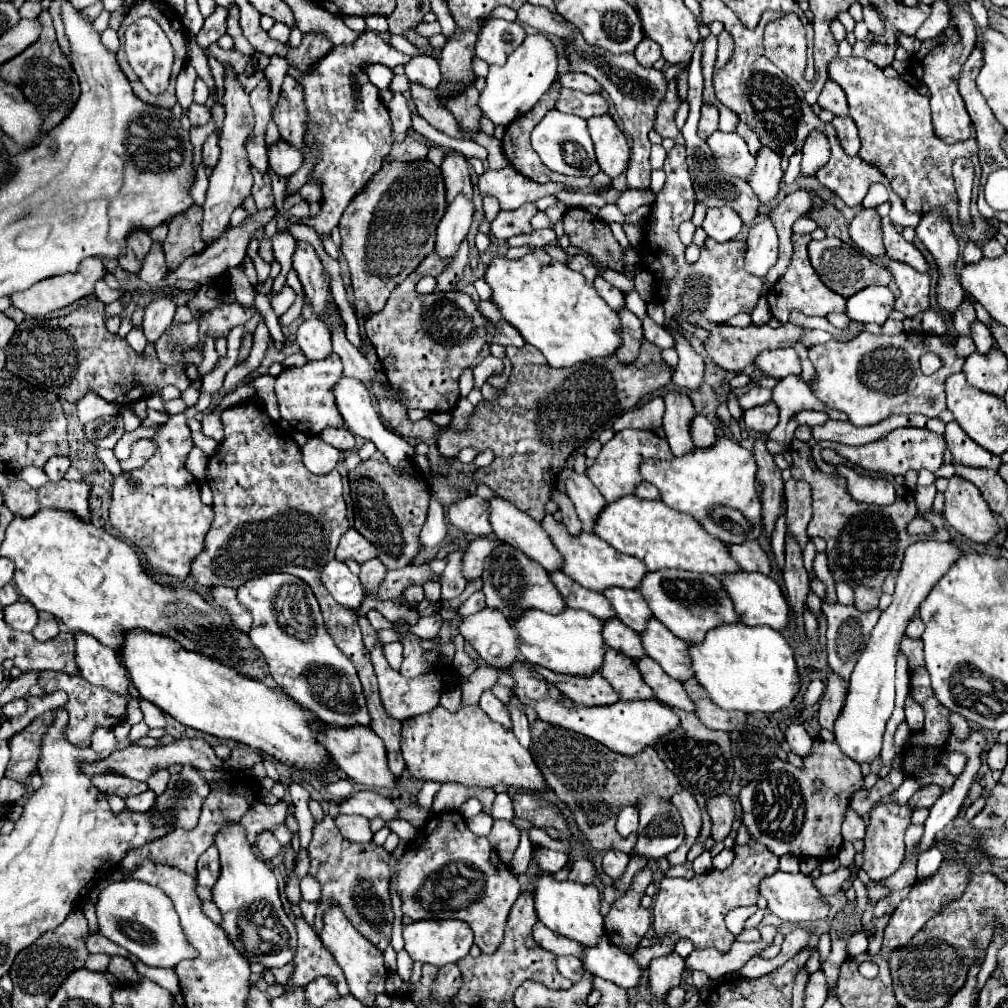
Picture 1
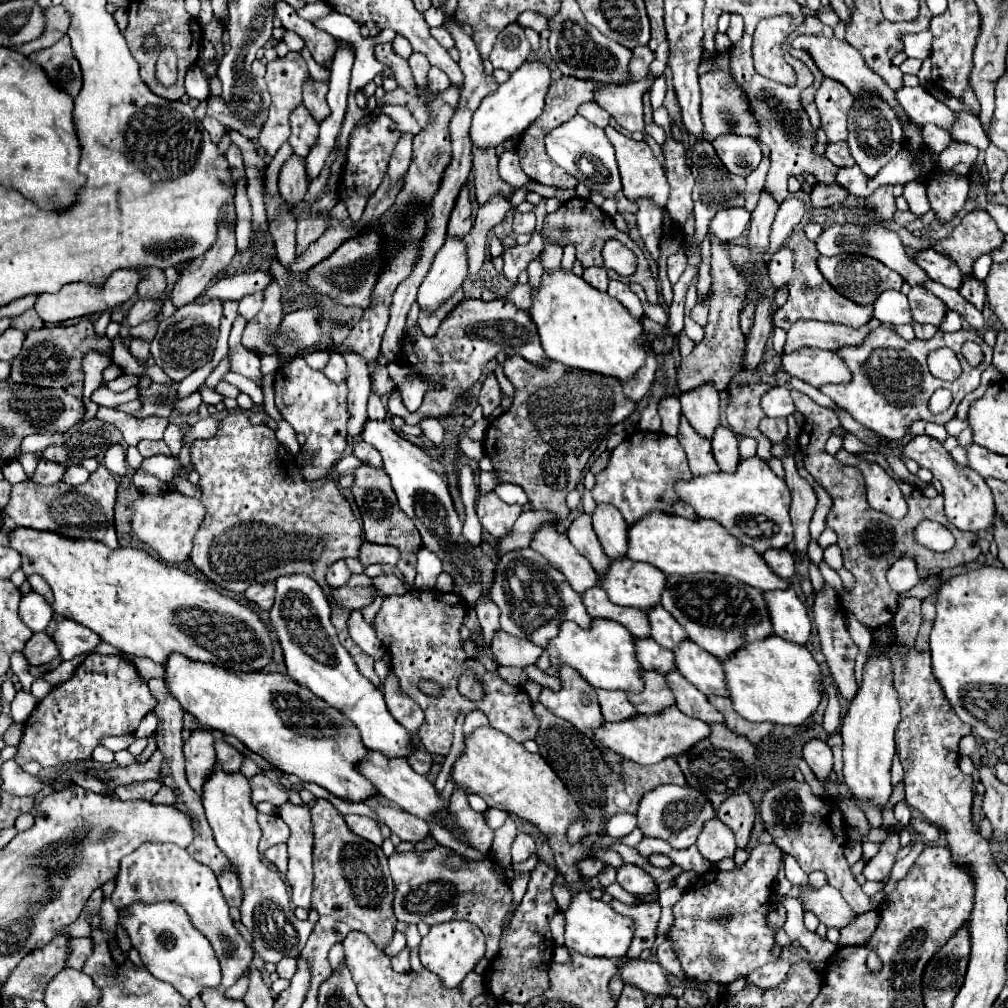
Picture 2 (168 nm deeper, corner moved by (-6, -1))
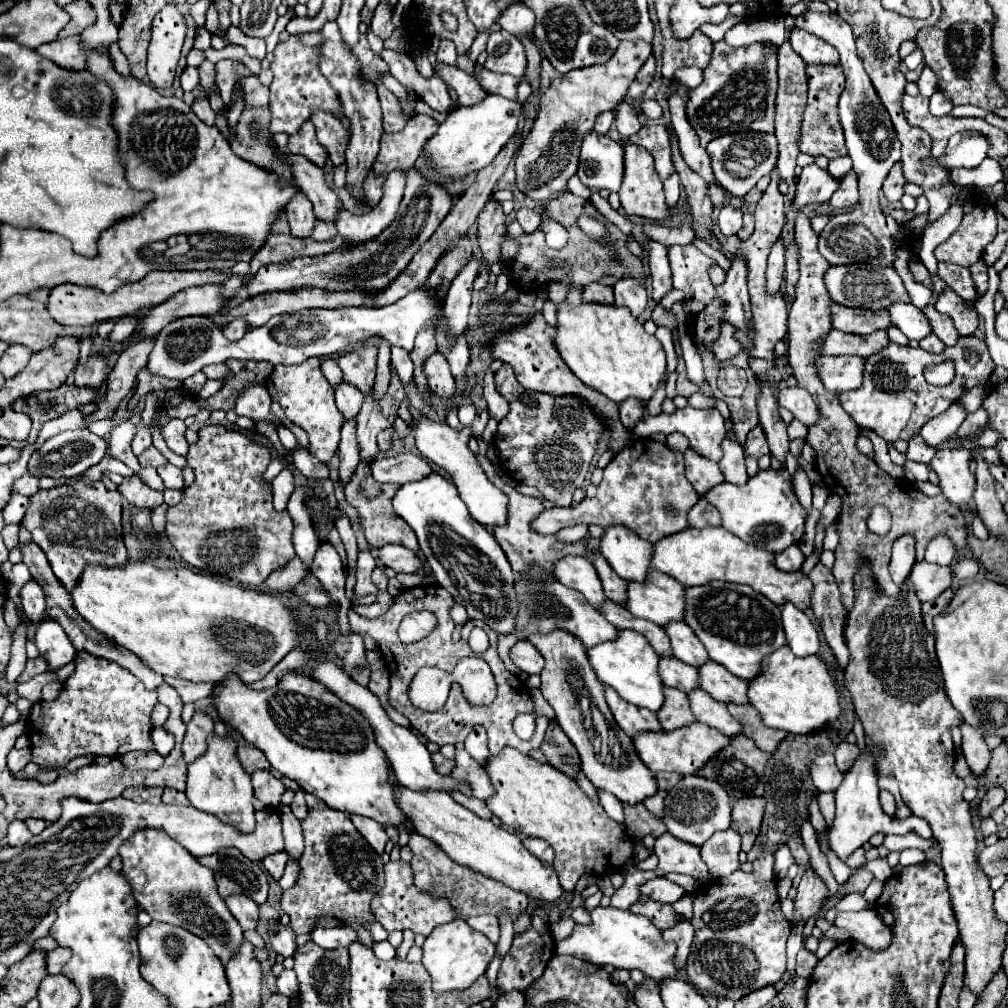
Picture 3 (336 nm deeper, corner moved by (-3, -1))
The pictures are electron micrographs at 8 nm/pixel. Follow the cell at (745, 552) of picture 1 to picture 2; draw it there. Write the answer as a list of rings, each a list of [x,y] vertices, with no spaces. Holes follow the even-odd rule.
[[[768,549],[764,553],[764,559],[770,565],[770,569],[774,569],[774,573],[778,573],[780,577],[790,579],[794,575],[796,557],[790,549]]]

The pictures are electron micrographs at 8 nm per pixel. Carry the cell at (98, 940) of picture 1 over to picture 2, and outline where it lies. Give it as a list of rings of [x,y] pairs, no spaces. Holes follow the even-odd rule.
[[[88,937],[84,939],[70,939],[68,941],[68,961],[66,961],[66,967],[70,969],[82,969],[84,961],[88,959],[88,953],[92,953],[92,941]]]

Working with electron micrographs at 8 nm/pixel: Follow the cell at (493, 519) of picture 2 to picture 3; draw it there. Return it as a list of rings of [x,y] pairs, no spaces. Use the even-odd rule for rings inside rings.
[[[479,437],[477,443],[479,443],[479,453],[475,453],[477,463],[481,465],[481,469],[483,469],[485,475],[489,477],[489,481],[493,481],[493,483],[495,483],[495,485],[497,485],[497,487],[509,497],[509,505],[507,505],[507,521],[505,521],[505,525],[495,525],[495,527],[493,527],[493,535],[495,535],[497,543],[501,545],[501,549],[505,551],[509,563],[511,563],[511,567],[513,567],[513,571],[521,571],[525,563],[529,563],[529,561],[537,561],[547,573],[551,573],[551,565],[553,565],[553,561],[557,561],[557,559],[561,559],[561,557],[565,557],[565,555],[583,555],[583,557],[585,557],[585,555],[587,555],[587,545],[585,545],[585,541],[577,541],[577,543],[565,545],[565,543],[559,543],[553,535],[539,535],[539,533],[531,531],[529,521],[531,521],[533,517],[537,517],[537,515],[543,511],[543,505],[541,505],[537,499],[533,499],[533,497],[525,497],[525,495],[521,495],[515,487],[507,485],[507,483],[495,473],[493,463],[487,459],[487,447],[489,447],[489,443],[487,443],[483,437]]]

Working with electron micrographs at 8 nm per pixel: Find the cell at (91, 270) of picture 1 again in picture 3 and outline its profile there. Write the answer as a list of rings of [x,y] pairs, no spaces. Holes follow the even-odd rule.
[[[151,271],[141,281],[121,285],[121,289],[117,289],[117,293],[111,293],[111,295],[105,295],[93,287],[79,287],[73,283],[63,283],[63,285],[57,285],[51,289],[47,309],[49,309],[49,315],[53,319],[57,319],[57,323],[61,323],[61,325],[93,325],[93,323],[101,323],[101,321],[109,321],[109,319],[137,315],[139,309],[155,307],[155,305],[163,303],[165,299],[169,299],[171,295],[175,295],[177,291],[187,289],[191,285],[223,283],[223,281],[225,281],[225,275],[221,275],[219,271],[169,271],[169,273]]]

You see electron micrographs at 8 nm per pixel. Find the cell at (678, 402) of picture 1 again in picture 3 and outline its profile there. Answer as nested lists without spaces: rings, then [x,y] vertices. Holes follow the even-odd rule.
[[[687,449],[683,453],[683,457],[685,457],[687,479],[695,487],[699,497],[703,497],[703,493],[707,489],[711,489],[713,485],[723,481],[723,475],[721,475],[721,471],[719,471],[715,461],[709,461],[707,457],[701,457],[701,455],[693,453],[693,449]]]

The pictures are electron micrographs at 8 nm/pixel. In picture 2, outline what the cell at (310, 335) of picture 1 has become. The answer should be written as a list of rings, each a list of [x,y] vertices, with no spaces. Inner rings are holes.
[[[330,353],[330,361],[328,361],[326,369],[324,369],[324,375],[334,383],[344,383],[348,379],[348,369],[346,369],[344,359],[340,355],[336,355],[336,353]]]

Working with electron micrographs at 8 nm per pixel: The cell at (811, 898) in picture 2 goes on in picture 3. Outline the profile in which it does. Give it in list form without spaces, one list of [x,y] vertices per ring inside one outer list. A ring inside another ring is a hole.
[[[837,911],[837,917],[833,921],[839,929],[849,931],[851,939],[867,945],[869,949],[885,949],[891,943],[891,931],[883,925],[877,911]]]

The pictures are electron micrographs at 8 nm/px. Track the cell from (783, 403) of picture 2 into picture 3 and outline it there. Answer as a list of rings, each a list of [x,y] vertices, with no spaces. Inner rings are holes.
[[[785,387],[777,393],[777,403],[779,407],[789,409],[795,419],[803,421],[805,425],[813,425],[813,421],[817,421],[819,411],[815,401],[811,399],[811,395],[805,389],[799,387]]]

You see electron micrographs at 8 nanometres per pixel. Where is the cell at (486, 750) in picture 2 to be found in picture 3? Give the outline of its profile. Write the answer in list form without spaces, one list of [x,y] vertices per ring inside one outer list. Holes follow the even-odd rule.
[[[503,747],[497,757],[493,755],[487,759],[487,763],[483,765],[483,771],[489,775],[489,779],[495,787],[495,793],[485,801],[487,807],[491,809],[491,813],[495,813],[503,821],[503,825],[507,825],[527,837],[545,839],[553,847],[553,851],[555,851],[553,869],[557,869],[561,887],[565,891],[571,893],[575,889],[577,879],[583,873],[593,871],[597,875],[605,875],[605,873],[609,875],[609,873],[621,871],[627,855],[633,855],[633,841],[625,833],[625,827],[615,823],[613,819],[609,819],[601,805],[595,805],[571,777],[563,775],[549,763],[535,761],[535,759],[519,753],[515,747]]]

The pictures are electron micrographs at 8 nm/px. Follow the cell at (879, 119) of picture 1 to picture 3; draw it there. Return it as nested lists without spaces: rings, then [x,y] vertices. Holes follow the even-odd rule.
[[[793,29],[789,41],[791,41],[793,51],[797,51],[807,65],[839,65],[837,51],[813,33]]]

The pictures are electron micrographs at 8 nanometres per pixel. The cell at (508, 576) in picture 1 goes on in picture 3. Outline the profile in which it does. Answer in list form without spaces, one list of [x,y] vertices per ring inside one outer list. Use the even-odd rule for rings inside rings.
[[[529,563],[525,571],[517,573],[515,593],[519,603],[515,615],[517,639],[527,639],[529,635],[545,635],[561,629],[579,637],[583,645],[591,647],[617,637],[617,629],[595,607],[591,607],[585,597],[581,597],[581,593],[561,585],[553,575],[545,575],[545,571],[541,571],[541,565],[537,563]]]

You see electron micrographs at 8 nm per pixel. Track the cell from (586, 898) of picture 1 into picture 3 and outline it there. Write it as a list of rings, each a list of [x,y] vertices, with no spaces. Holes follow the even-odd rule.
[[[601,905],[589,913],[589,925],[575,925],[573,933],[555,945],[557,955],[571,955],[595,965],[613,965],[617,969],[641,969],[647,977],[657,981],[677,975],[677,969],[671,963],[675,955],[673,943],[665,943],[661,931],[647,917]]]

